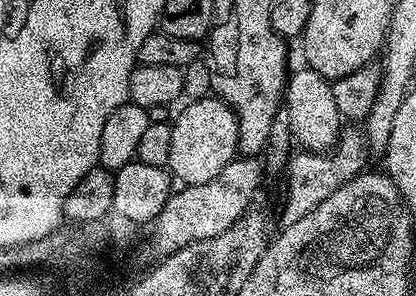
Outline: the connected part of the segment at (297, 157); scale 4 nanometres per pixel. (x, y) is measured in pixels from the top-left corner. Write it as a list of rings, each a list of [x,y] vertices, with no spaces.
[[[358,127],[343,128],[337,144],[327,152],[295,152],[284,172],[286,206],[282,209],[283,222],[291,225],[296,223],[296,219],[304,219],[304,215],[308,215],[308,211],[316,211],[316,207],[320,207],[320,203],[324,203],[332,191],[363,172],[367,168],[366,153],[366,135]]]

